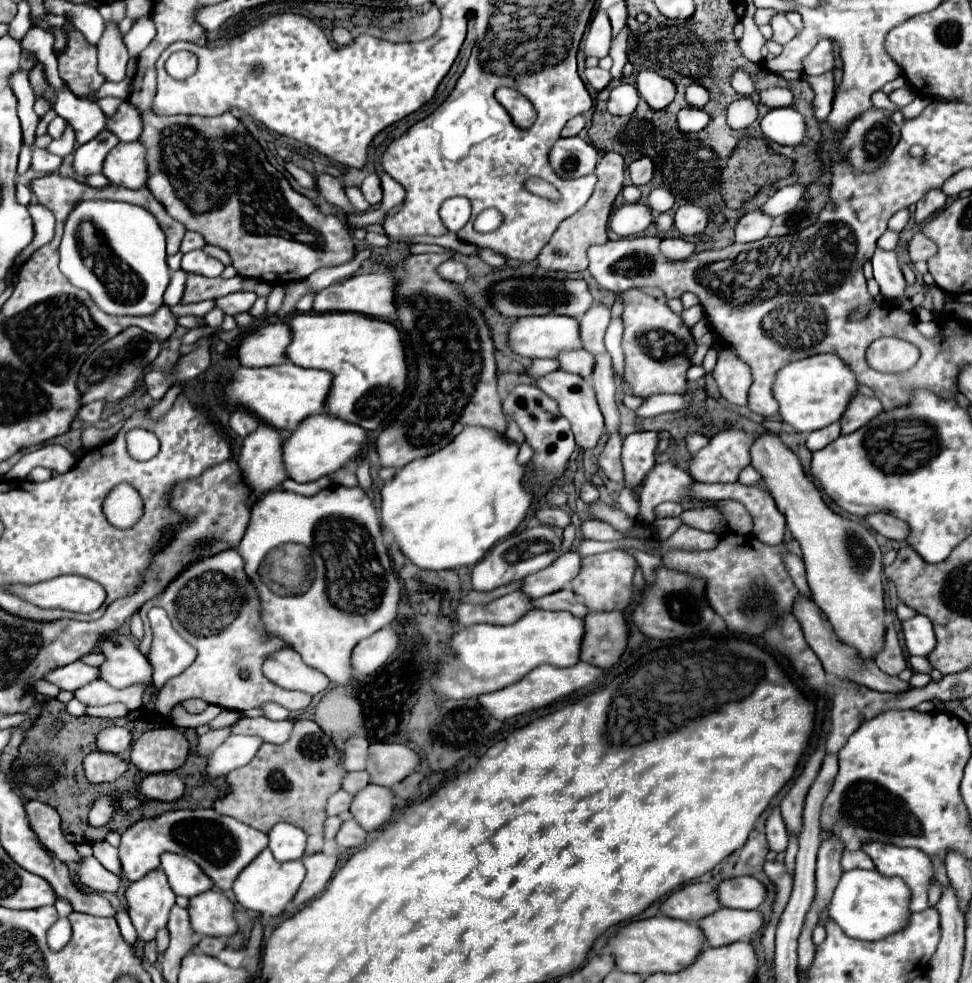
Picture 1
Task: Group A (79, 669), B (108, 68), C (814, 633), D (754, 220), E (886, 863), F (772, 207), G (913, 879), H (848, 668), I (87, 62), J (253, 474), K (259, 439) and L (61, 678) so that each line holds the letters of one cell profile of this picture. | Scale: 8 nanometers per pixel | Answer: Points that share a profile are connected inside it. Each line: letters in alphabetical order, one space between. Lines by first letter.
A L
B
C H
D
E G
F
I
J K

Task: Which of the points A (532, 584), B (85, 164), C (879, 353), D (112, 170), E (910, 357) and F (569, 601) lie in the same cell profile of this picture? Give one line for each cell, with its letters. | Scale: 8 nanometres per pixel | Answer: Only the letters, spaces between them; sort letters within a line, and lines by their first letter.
A
B
C E
D
F

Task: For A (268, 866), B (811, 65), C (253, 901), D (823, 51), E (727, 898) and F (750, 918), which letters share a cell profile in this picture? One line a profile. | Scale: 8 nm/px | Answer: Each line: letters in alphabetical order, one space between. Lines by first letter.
A C
B D
E
F

